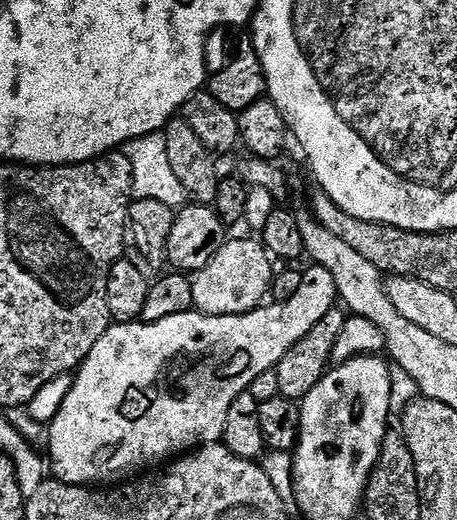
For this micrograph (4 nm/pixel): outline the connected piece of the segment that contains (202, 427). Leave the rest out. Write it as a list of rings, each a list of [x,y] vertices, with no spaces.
[[[312,265],[309,268],[308,272],[305,270],[301,274],[298,289],[289,299],[269,302],[267,305],[257,307],[255,311],[247,311],[245,315],[204,315],[201,311],[193,309],[186,313],[178,313],[174,317],[162,317],[162,321],[154,321],[153,323],[143,321],[112,323],[105,335],[98,341],[98,345],[94,345],[94,349],[90,349],[90,353],[84,358],[84,362],[80,364],[75,372],[70,393],[66,395],[66,401],[62,401],[62,409],[58,409],[58,413],[51,423],[47,424],[48,443],[46,455],[48,452],[49,456],[47,455],[47,458],[50,460],[51,474],[53,471],[56,474],[53,476],[62,483],[108,485],[113,481],[120,481],[125,477],[147,472],[152,469],[147,469],[147,467],[152,467],[155,463],[162,462],[163,459],[169,458],[168,460],[171,460],[173,457],[180,457],[201,447],[207,447],[210,443],[221,442],[224,437],[228,414],[236,400],[234,393],[247,392],[259,375],[273,370],[284,360],[284,354],[292,350],[295,343],[302,341],[310,332],[317,330],[333,314],[332,306],[337,306],[338,303],[334,277],[330,277],[328,270],[319,265]]]

